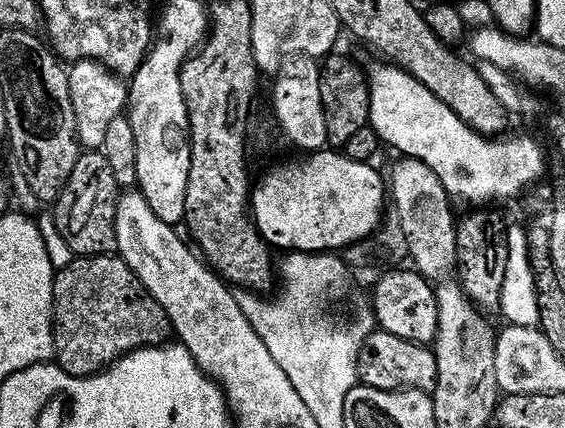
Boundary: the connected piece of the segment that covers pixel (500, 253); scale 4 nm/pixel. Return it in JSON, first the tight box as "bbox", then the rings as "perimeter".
{"bbox":[456,209,507,316],"perimeter":[[[472,209],[469,215],[462,214],[456,223],[456,264],[460,276],[458,282],[468,300],[485,316],[499,312],[500,290],[506,274],[507,237],[506,222],[496,209]]]}

